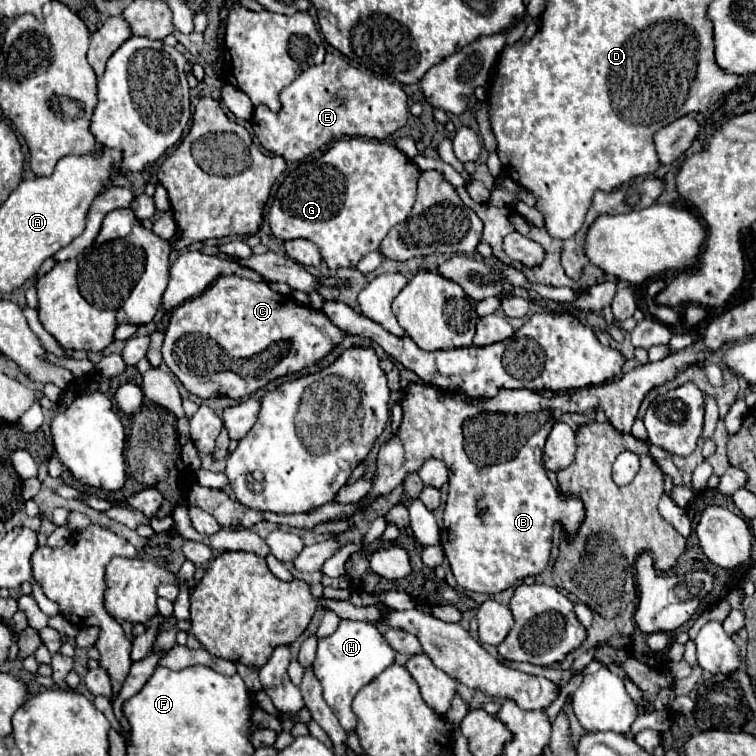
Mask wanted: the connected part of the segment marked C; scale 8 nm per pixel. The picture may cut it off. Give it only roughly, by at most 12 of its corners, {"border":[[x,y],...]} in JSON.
{"border":[[221,275],[173,309],[161,353],[189,393],[241,399],[343,331]]}

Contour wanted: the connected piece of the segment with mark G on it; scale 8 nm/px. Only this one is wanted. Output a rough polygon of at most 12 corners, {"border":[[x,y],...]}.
{"border":[[339,139],[285,177],[283,241],[355,267],[409,217],[417,165],[391,143]]}

